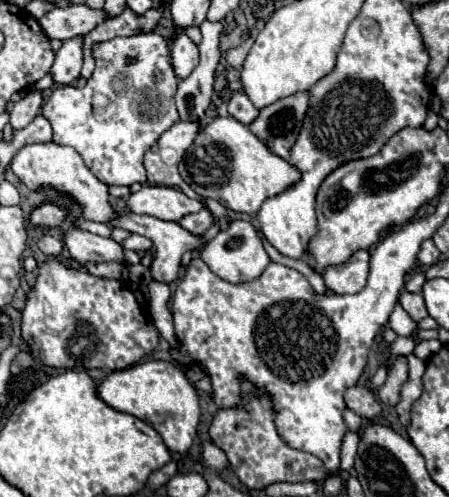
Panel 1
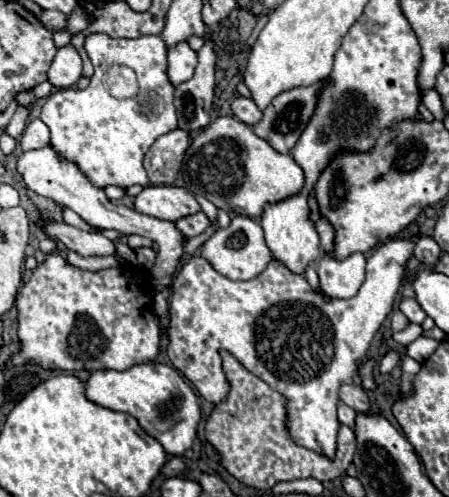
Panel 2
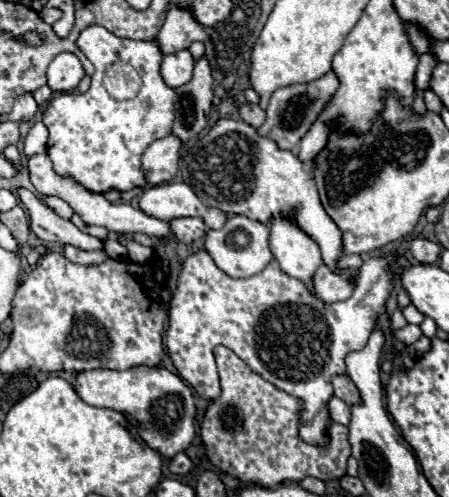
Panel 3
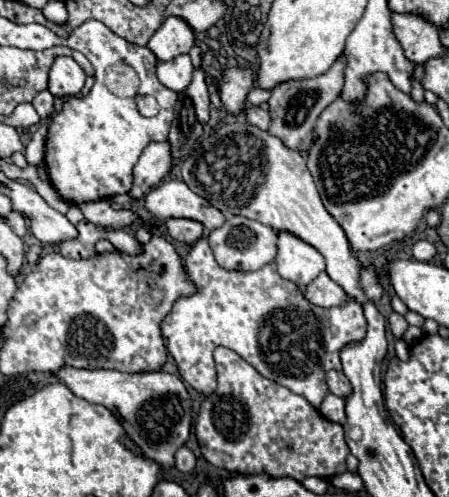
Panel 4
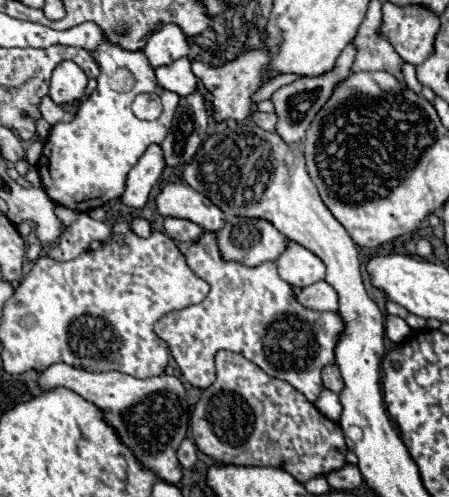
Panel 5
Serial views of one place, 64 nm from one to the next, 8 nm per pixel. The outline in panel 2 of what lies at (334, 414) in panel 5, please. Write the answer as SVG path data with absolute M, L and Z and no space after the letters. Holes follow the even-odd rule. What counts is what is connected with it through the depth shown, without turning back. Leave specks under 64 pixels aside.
M338 402L338 420L340 420L342 424L354 426L354 416L356 416L356 412L354 412L350 406L346 406L344 402Z

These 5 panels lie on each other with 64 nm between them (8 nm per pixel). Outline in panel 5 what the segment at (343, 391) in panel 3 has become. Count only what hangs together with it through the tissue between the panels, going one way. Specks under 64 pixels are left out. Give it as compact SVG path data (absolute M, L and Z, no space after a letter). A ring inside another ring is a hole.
M330 364L330 366L324 366L322 370L322 384L324 388L332 390L332 392L340 392L342 390L342 378L340 378L340 370L336 368L336 364Z

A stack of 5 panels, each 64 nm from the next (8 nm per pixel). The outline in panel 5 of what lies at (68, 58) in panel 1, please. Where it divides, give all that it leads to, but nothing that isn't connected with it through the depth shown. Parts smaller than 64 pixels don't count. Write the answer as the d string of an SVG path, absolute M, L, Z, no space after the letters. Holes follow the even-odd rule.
M60 62L52 74L50 98L56 104L72 104L84 96L88 78L74 62Z

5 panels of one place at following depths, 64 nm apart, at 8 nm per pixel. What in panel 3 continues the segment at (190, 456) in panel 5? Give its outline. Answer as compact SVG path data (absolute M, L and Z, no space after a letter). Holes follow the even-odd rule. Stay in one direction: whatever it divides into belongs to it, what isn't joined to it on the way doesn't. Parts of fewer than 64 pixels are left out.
M178 452L178 454L170 460L170 472L174 472L174 474L184 476L184 474L190 472L190 468L192 468L192 460L188 458L186 452Z

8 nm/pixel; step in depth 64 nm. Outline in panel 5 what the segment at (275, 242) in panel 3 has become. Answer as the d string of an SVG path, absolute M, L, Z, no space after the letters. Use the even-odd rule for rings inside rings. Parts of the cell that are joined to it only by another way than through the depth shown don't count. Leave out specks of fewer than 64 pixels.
M290 242L286 252L278 258L278 274L294 288L306 288L316 280L324 280L324 264L304 246Z

